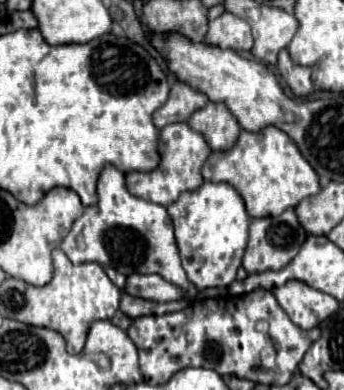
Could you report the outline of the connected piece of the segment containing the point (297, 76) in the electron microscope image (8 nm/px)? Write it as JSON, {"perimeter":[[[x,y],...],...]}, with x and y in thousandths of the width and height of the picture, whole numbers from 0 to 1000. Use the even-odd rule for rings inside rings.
{"perimeter":[[[834,126],[811,131],[811,162],[805,162],[823,203],[834,208],[834,218],[846,223],[846,233],[858,244],[898,244],[910,233],[910,213],[904,213],[904,177],[898,172],[875,172],[858,167],[840,151]]]}

